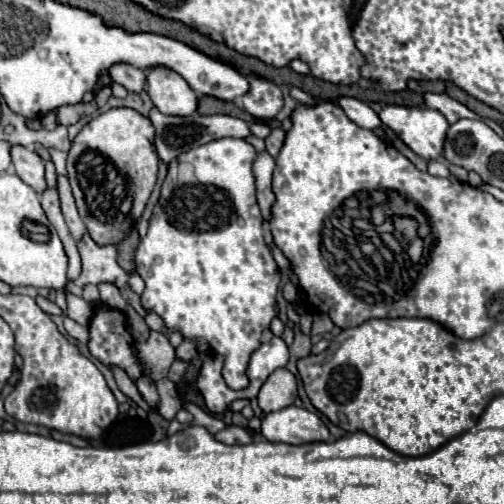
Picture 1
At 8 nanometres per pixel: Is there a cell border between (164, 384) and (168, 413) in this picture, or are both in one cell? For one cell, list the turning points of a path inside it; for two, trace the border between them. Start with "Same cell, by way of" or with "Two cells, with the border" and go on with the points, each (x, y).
Same cell, by way of (167, 399)

